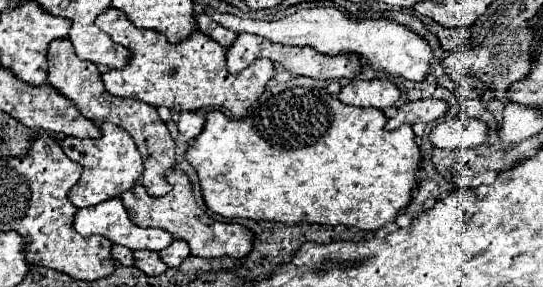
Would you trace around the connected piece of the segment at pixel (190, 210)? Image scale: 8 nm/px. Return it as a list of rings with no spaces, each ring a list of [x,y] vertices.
[[[169,170],[169,184],[173,190],[161,198],[153,198],[145,192],[141,184],[135,184],[127,192],[123,192],[119,198],[125,204],[129,218],[141,226],[141,228],[161,228],[169,232],[173,238],[181,238],[189,244],[191,254],[199,258],[219,258],[219,256],[229,256],[229,258],[243,258],[251,252],[253,248],[253,234],[241,224],[229,224],[229,222],[217,222],[209,218],[197,204],[191,192],[191,184],[187,176],[179,170]]]

